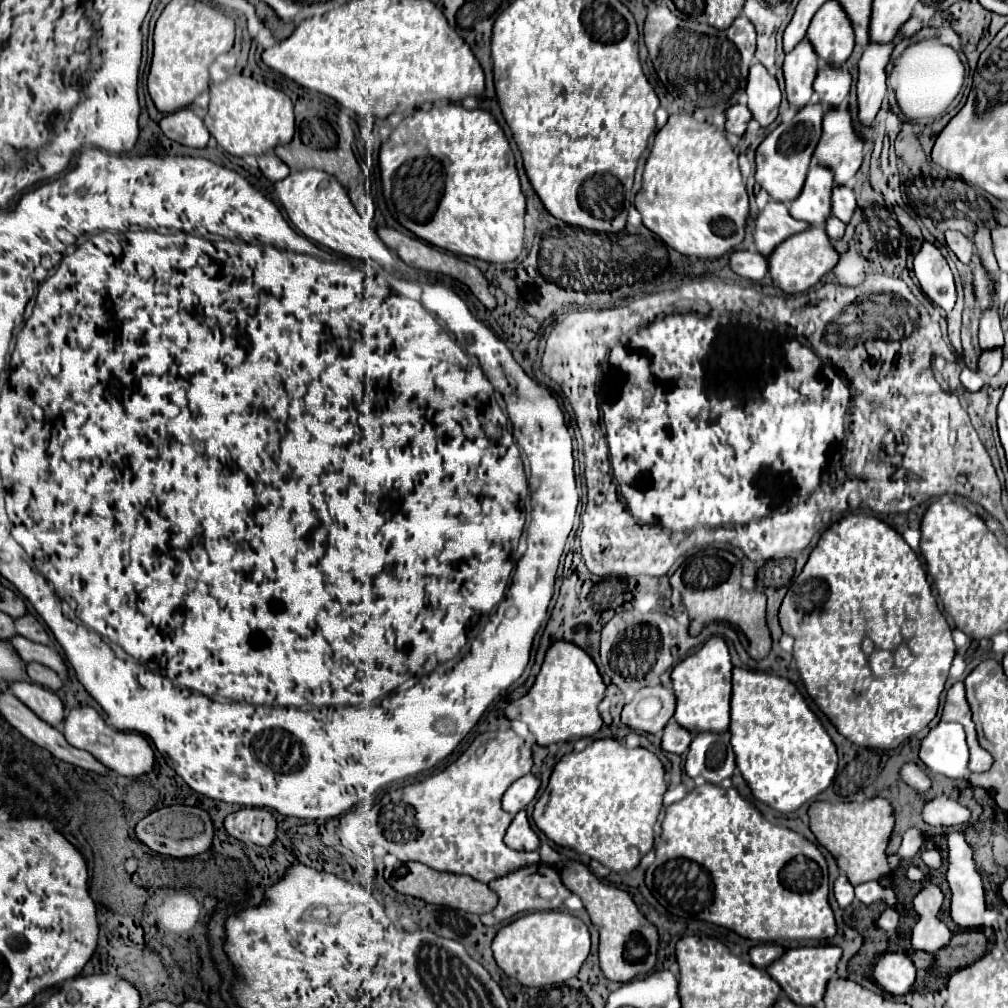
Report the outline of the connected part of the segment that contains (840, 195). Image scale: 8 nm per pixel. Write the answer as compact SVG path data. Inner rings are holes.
M834 186L834 190L832 190L832 214L838 216L844 224L848 224L854 208L856 208L854 192L848 186Z

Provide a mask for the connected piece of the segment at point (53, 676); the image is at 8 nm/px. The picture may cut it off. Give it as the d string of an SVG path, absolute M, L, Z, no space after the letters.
M28 664L28 676L32 678L32 682L36 682L36 684L40 684L40 686L44 686L44 688L50 688L50 690L60 690L62 688L62 678L54 672L54 670L50 670L48 666L44 666L44 664Z

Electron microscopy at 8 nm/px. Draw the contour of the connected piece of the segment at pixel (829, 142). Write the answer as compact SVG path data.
M828 106L822 124L822 138L814 158L832 168L836 184L846 184L862 164L862 140L854 130L848 106Z

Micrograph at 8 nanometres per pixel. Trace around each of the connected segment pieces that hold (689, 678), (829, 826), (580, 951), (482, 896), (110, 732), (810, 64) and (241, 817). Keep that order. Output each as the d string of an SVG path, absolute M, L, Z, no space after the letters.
M712 636L700 652L684 658L672 670L672 684L676 692L676 722L690 730L690 734L698 732L724 732L730 726L730 678L732 678L732 662L726 642L720 636Z
M872 798L866 802L812 802L810 810L810 830L816 840L836 858L840 870L848 876L852 886L868 880L880 880L890 874L886 862L886 846L894 828L894 810L886 798Z
M532 912L498 930L492 942L496 964L506 976L516 978L524 987L560 987L578 974L590 954L588 926L564 912Z
M406 862L394 870L388 870L386 882L400 894L408 894L408 896L420 898L430 904L442 904L442 906L458 908L458 910L472 912L472 914L486 914L498 904L496 892L490 890L486 884L482 884L470 876L458 876L458 874L450 874L450 872L434 872L432 868L418 864L418 862Z
M90 706L70 710L68 716L66 716L66 720L64 720L64 730L62 732L68 738L68 742L72 742L72 746L78 746L82 750L88 750L90 754L94 754L100 762L104 762L116 774L142 776L142 774L152 772L152 768L154 768L154 748L150 746L150 742L148 742L146 736L142 736L138 732L114 730Z
M808 36L800 40L798 46L786 54L784 78L786 78L786 96L792 108L800 108L812 100L816 64L818 64L818 54Z
M242 808L226 816L224 826L232 838L244 844L272 846L278 838L278 820L266 808Z

